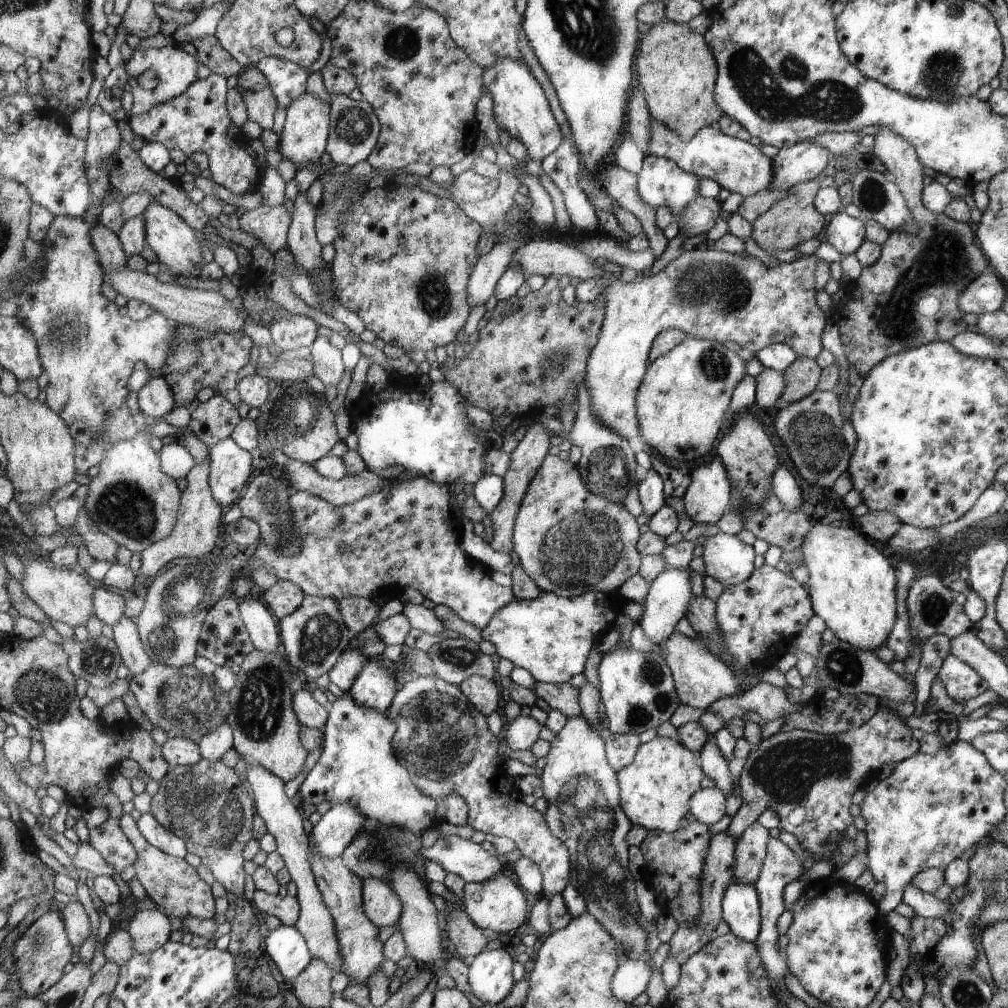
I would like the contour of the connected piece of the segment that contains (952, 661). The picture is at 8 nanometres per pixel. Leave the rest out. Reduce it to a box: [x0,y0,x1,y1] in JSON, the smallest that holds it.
[936,652,989,704]

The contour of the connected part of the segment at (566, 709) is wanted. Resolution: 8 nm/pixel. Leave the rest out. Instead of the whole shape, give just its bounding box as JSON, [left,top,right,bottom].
[533,681,581,718]

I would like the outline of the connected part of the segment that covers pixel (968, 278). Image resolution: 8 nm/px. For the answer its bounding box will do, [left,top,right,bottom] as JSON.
[836,126,989,379]

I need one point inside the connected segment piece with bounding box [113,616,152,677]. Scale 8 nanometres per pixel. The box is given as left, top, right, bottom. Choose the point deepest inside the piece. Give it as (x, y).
(126, 637)

